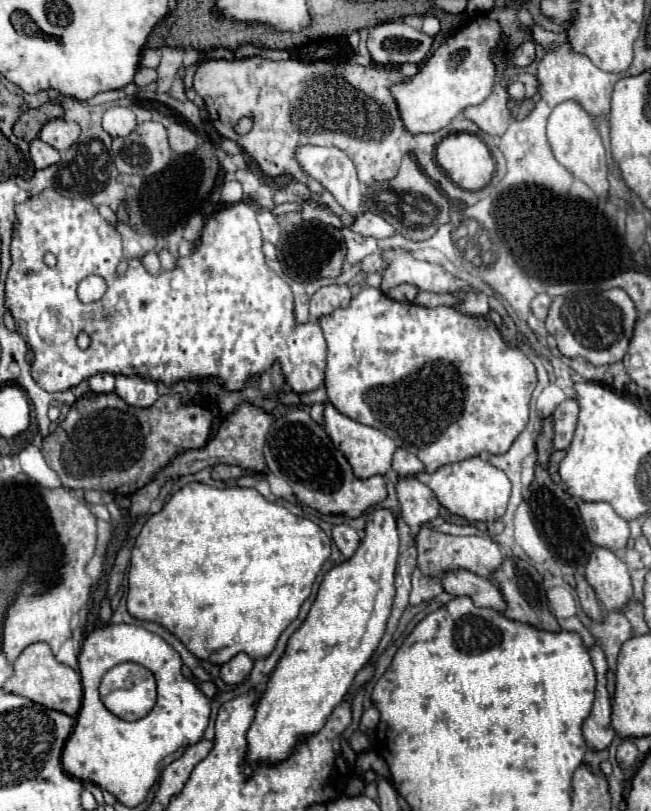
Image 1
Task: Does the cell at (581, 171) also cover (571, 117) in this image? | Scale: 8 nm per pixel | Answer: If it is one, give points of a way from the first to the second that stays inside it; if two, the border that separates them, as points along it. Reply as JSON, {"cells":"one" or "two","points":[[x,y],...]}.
{"cells":"one","points":[[577,144]]}

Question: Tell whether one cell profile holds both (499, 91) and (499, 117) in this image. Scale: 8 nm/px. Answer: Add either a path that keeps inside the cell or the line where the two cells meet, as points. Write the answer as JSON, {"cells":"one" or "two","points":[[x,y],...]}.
{"cells":"one","points":[[499,105]]}

